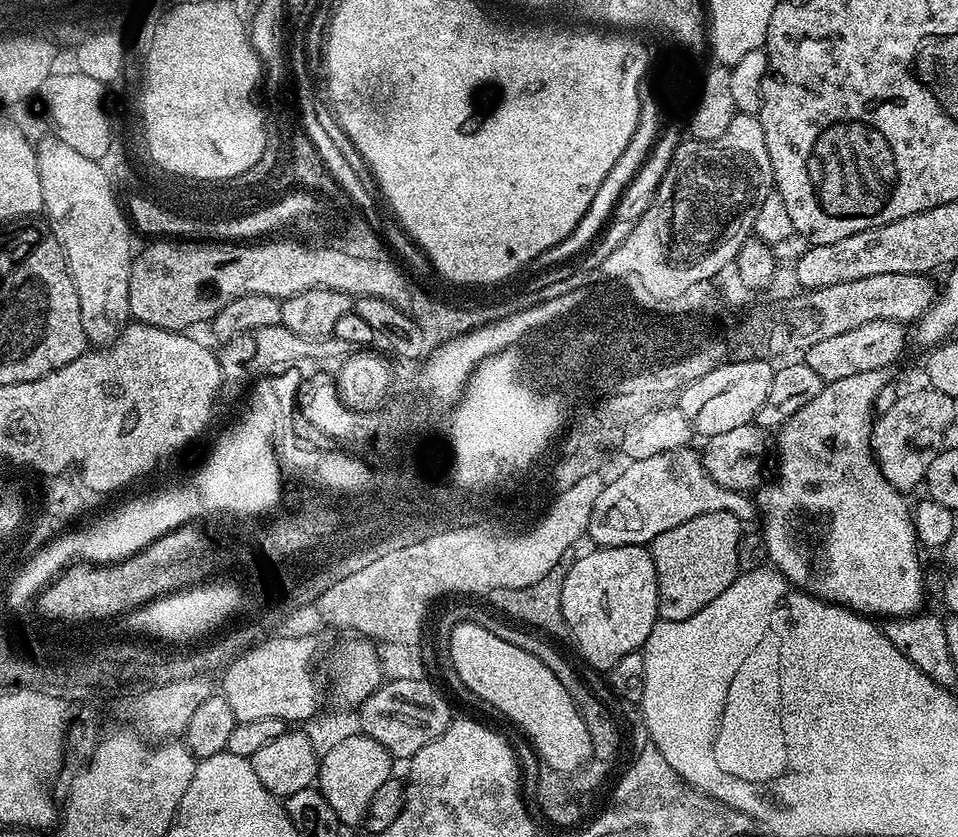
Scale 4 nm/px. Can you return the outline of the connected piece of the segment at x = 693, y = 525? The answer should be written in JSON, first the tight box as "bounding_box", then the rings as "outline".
{"bounding_box":[650,512,742,620],"outline":[[[729,512],[698,514],[682,526],[674,526],[654,538],[650,551],[658,578],[658,616],[662,620],[685,620],[710,606],[722,590],[740,575],[738,546],[742,521]]]}

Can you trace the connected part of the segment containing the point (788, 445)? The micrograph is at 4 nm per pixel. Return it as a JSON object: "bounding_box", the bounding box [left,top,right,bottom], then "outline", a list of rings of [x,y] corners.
{"bounding_box":[758,368,924,618],"outline":[[[888,368],[869,370],[865,373],[854,374],[853,377],[841,378],[838,381],[825,383],[823,390],[814,398],[814,402],[806,402],[798,414],[791,416],[786,423],[780,425],[778,435],[774,440],[774,460],[776,456],[776,481],[765,483],[759,489],[758,512],[764,516],[764,551],[771,567],[777,568],[788,583],[810,596],[816,596],[819,600],[827,600],[829,604],[839,604],[841,608],[850,608],[854,612],[861,613],[869,618],[895,618],[897,616],[911,616],[919,613],[924,604],[924,568],[920,565],[920,556],[916,553],[918,541],[916,528],[912,524],[913,509],[907,504],[905,493],[891,485],[883,476],[879,463],[872,450],[872,426],[874,423],[875,398],[882,387],[890,383]]]}

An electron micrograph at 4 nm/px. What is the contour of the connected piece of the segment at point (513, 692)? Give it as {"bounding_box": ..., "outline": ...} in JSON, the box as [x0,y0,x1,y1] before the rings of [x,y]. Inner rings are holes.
{"bounding_box":[449,623,590,768],"outline":[[[461,623],[454,628],[450,636],[449,658],[451,671],[456,672],[458,680],[469,687],[473,694],[485,699],[496,708],[500,716],[504,715],[512,724],[517,724],[525,732],[527,743],[538,750],[539,758],[552,760],[555,768],[578,768],[584,755],[590,751],[590,741],[586,734],[586,722],[582,722],[582,714],[576,703],[570,698],[566,686],[558,682],[558,678],[534,654],[526,654],[526,650],[518,650],[518,646],[510,646],[498,638],[498,634],[490,634],[482,626]]]}

